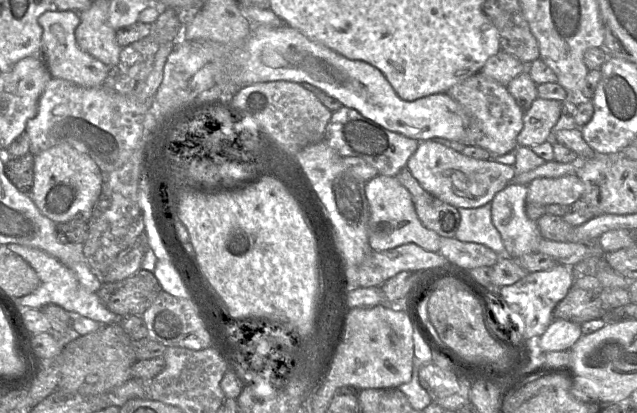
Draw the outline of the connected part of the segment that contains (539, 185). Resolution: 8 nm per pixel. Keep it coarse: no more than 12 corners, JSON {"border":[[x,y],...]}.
{"border":[[576,174],[537,178],[526,203],[570,206],[584,193]]}

